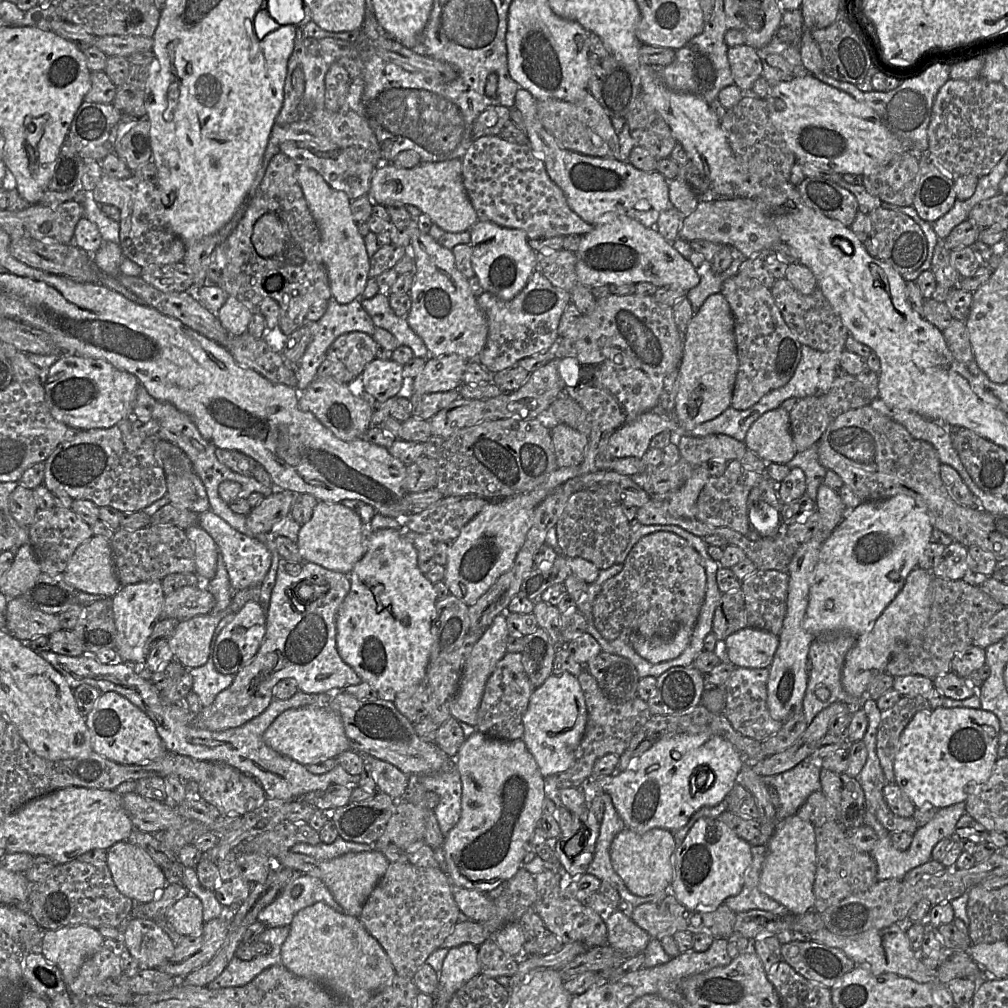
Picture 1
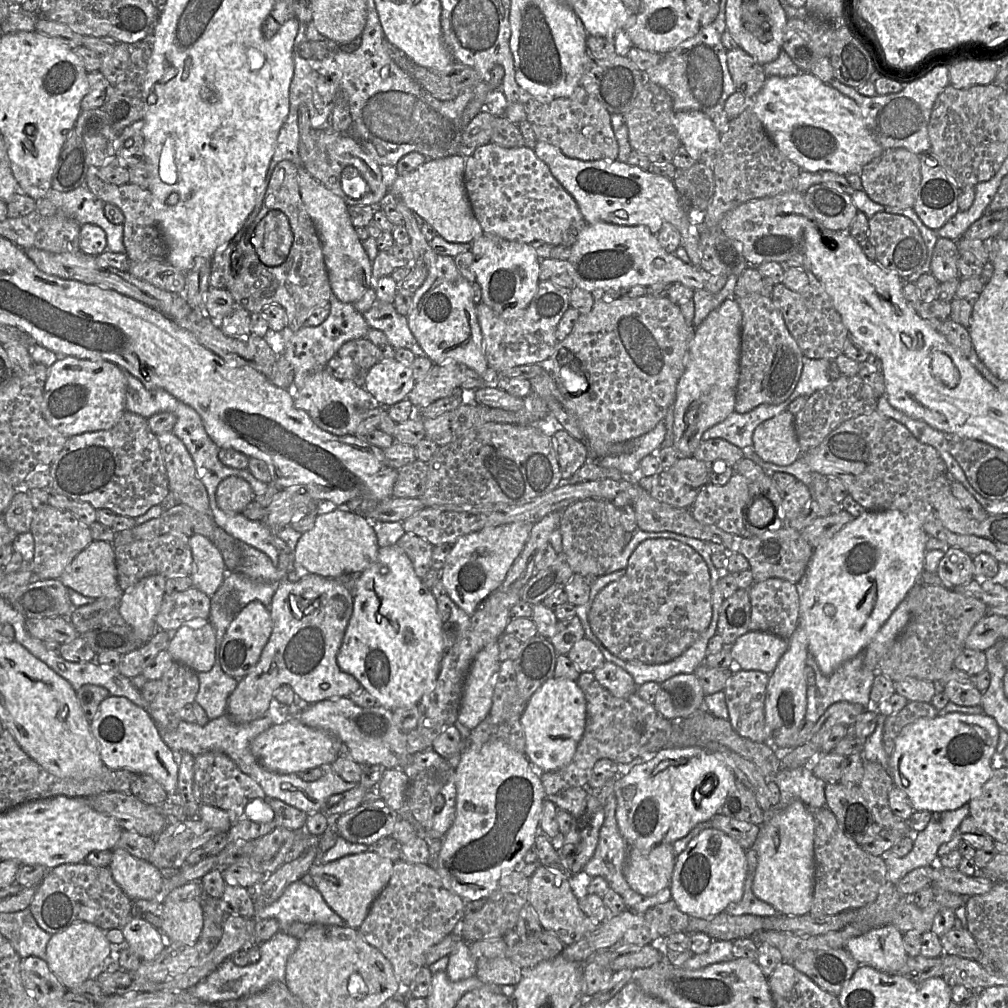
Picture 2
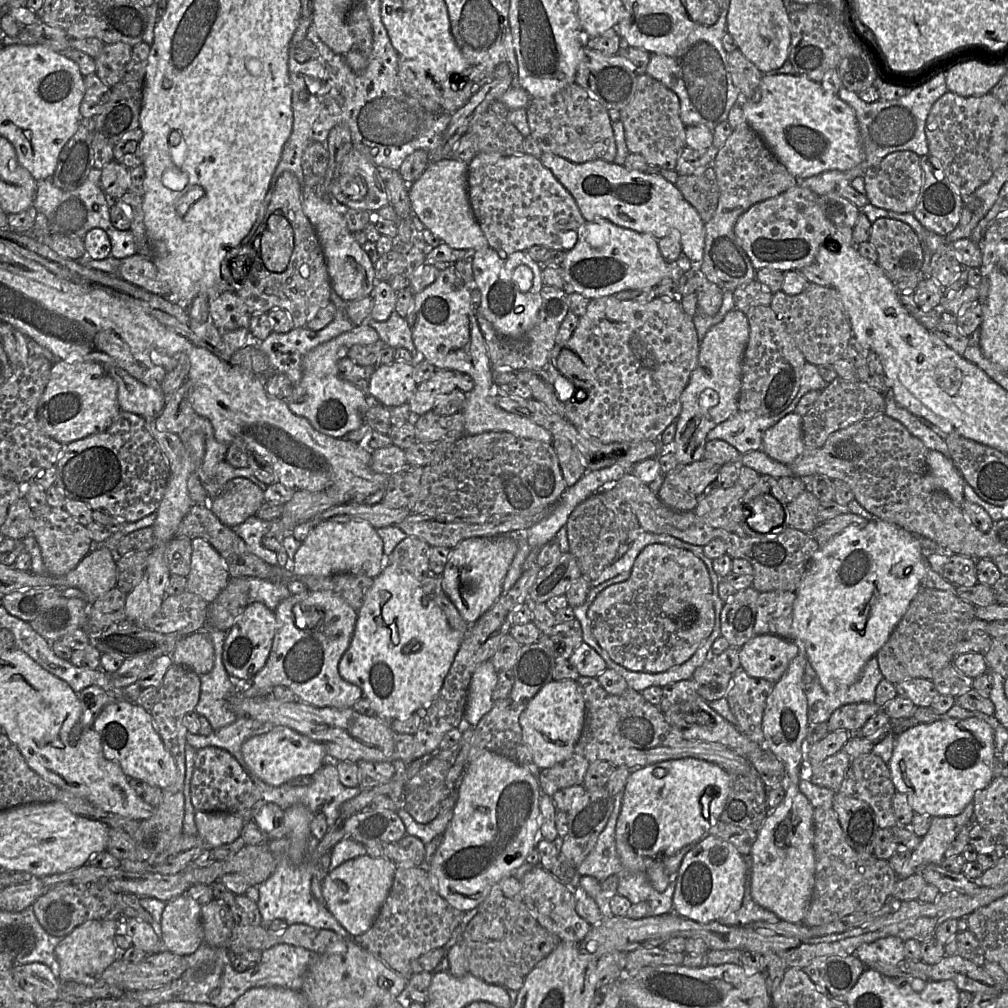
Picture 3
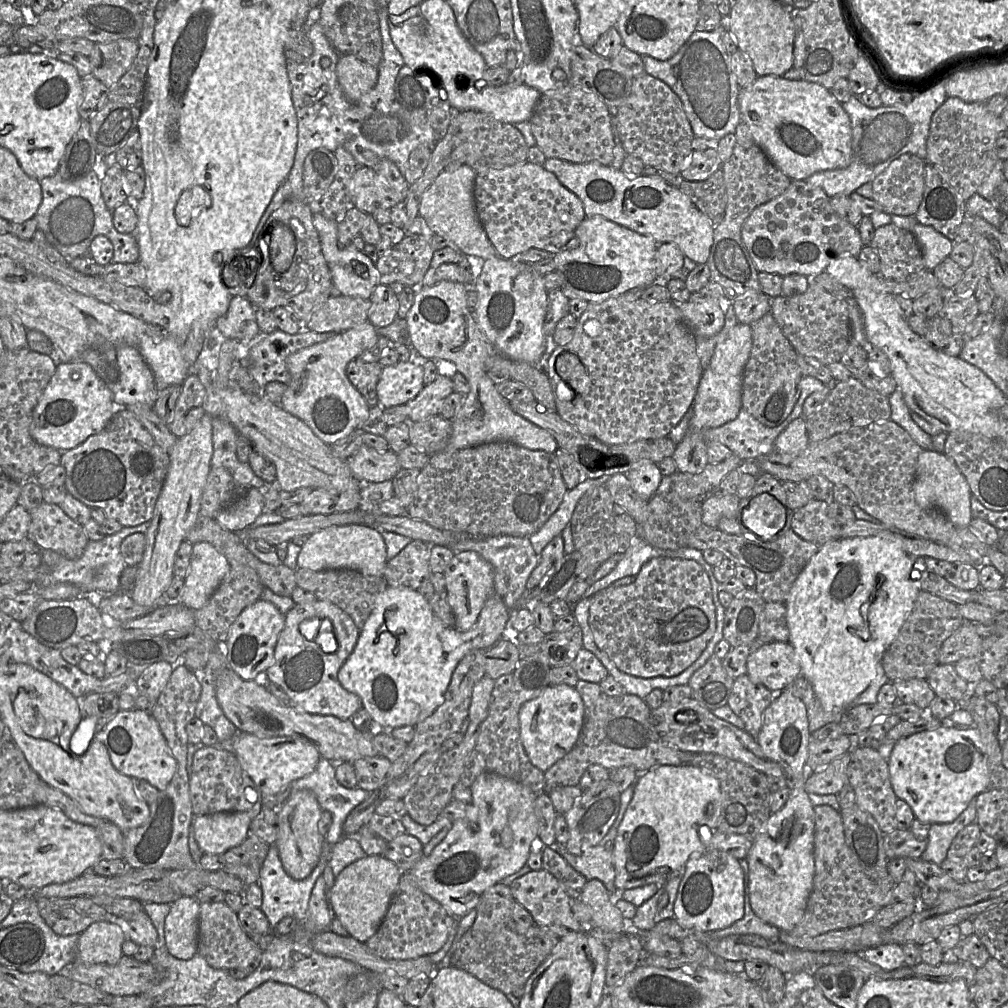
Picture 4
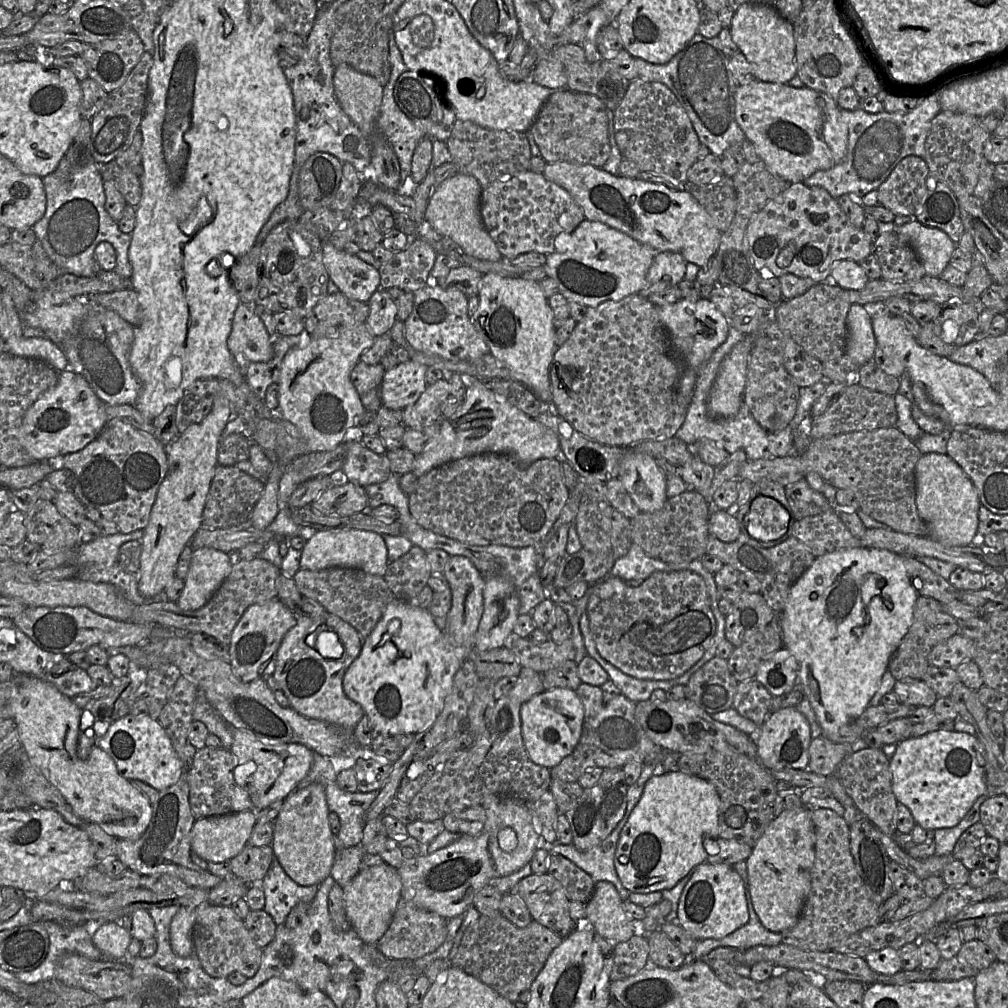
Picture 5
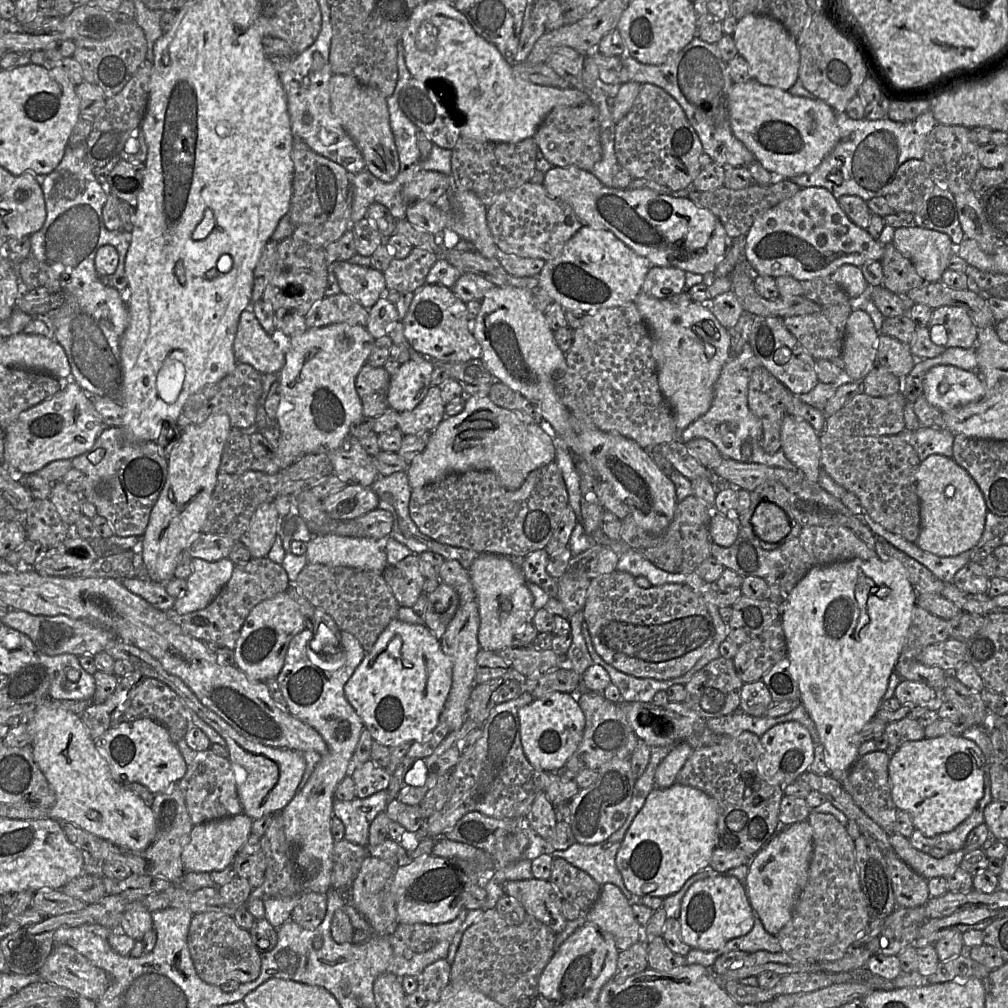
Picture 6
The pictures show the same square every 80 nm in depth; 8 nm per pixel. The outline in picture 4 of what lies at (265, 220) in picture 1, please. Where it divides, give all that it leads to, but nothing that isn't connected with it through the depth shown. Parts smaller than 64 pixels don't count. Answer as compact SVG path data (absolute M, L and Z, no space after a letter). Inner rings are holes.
M277 224L271 234L269 242L269 254L271 264L278 273L288 270L292 263L296 249L295 235L284 224Z

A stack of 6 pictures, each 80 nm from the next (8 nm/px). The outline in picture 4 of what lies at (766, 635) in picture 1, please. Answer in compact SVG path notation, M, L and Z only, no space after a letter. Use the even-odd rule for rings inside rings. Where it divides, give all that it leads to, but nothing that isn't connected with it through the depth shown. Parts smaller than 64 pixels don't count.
M769 642L748 657L747 675L771 691L782 691L801 675L801 666L789 642Z

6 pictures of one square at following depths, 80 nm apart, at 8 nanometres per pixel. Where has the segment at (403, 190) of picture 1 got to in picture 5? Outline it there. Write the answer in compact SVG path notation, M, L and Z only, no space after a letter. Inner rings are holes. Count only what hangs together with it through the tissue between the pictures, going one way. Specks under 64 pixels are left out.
M458 172L435 187L426 206L424 221L442 237L455 241L467 255L496 262L503 256L484 226L480 206L481 193L482 188L475 177Z

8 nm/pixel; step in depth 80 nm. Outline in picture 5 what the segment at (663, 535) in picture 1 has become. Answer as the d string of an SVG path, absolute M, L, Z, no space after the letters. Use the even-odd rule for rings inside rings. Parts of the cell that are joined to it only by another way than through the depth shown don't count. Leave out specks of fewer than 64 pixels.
M690 570L656 571L646 578L639 586L629 586L623 579L607 576L591 586L592 592L587 604L589 627L600 655L623 673L637 679L672 680L687 672L705 654L712 644L717 629L716 618L712 612L710 598L704 579Z

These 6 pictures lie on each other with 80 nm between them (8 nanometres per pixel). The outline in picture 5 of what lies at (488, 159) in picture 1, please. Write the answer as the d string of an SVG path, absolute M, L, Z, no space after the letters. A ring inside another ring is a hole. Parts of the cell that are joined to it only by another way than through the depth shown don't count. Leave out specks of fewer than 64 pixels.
M531 170L493 181L482 190L480 206L484 226L503 258L516 258L528 252L552 254L558 235L573 232L585 219L582 208L568 191Z

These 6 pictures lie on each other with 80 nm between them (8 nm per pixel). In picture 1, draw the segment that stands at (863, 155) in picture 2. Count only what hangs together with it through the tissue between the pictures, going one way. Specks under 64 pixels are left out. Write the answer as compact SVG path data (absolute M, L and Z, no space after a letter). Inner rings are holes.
M806 74L770 86L767 102L770 120L799 161L805 161L838 174L869 175L886 166L895 156L910 150L909 144L893 135L877 114L863 102L834 88L813 74Z

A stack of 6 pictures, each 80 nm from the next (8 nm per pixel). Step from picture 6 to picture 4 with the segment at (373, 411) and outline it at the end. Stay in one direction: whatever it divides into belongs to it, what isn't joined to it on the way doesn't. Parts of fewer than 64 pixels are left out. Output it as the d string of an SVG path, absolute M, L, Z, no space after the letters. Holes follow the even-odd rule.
M359 359L350 361L346 367L349 381L361 393L369 407L379 405L376 388L383 368L378 362L365 363Z

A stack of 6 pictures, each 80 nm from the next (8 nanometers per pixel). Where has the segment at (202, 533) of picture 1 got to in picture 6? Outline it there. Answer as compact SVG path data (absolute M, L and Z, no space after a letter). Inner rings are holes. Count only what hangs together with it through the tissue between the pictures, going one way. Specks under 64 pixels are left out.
M192 558L186 592L174 604L176 612L188 614L206 608L230 580L234 566L229 558L215 562Z

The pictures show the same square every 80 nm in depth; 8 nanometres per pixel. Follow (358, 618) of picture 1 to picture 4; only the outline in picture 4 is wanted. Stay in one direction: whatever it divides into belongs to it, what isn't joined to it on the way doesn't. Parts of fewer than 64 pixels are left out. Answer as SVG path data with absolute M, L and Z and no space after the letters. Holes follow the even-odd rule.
M388 586L377 597L374 609L360 630L355 648L339 669L339 682L347 691L360 697L375 724L376 732L406 725L416 726L443 703L453 671L465 655L472 650L487 649L501 638L510 637L510 614L511 610L494 592L485 602L476 624L468 631L460 631L445 625L418 590Z

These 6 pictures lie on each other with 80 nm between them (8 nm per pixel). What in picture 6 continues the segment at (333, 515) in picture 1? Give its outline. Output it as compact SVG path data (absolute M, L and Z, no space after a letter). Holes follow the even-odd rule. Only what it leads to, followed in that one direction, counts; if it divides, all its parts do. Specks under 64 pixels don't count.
M316 535L307 543L305 555L308 563L347 566L383 573L388 565L385 546L385 540Z

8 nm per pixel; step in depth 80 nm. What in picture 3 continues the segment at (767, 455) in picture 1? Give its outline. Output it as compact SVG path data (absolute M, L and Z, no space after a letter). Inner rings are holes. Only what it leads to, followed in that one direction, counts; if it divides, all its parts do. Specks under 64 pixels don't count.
M794 412L781 418L764 432L761 450L771 459L790 465L805 449L802 419Z

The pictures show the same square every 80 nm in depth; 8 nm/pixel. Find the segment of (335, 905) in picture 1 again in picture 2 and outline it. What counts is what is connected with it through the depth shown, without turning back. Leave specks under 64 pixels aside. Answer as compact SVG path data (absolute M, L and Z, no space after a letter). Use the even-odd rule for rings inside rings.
M301 880L288 885L273 903L260 910L258 920L274 918L285 931L294 922L345 926L345 921L325 902L320 891Z

